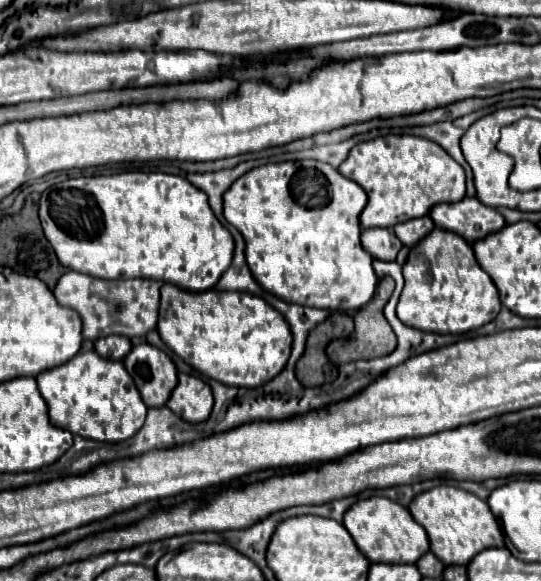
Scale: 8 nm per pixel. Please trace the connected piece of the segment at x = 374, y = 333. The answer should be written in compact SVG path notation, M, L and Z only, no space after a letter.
M382 278L380 284L378 284L378 290L376 290L376 296L362 308L358 310L358 314L354 316L354 332L348 336L348 338L340 338L340 340L334 340L328 348L326 348L326 354L328 358L340 366L344 362L352 362L352 360L370 360L370 358L378 358L378 356L384 356L384 354L390 354L394 348L396 348L396 334L392 332L390 324L386 322L382 310L386 306L386 302L390 300L394 292L394 280L392 278Z

